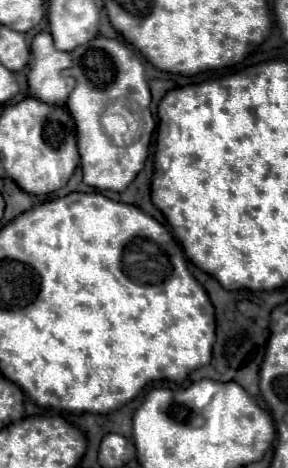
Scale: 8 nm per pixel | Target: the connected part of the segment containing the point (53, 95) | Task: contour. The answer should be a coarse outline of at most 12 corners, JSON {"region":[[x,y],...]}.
{"region":[[50,32],[32,40],[30,94],[62,106],[76,86],[72,54]]}

